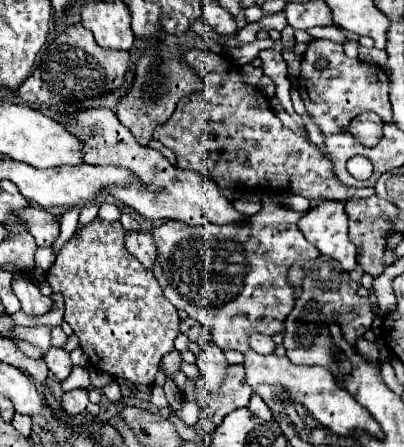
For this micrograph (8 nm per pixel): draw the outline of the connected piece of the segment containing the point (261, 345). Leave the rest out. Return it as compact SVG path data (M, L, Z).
M253 334L249 338L249 346L257 352L257 354L271 354L275 344L271 340L271 336L265 336L265 334Z

